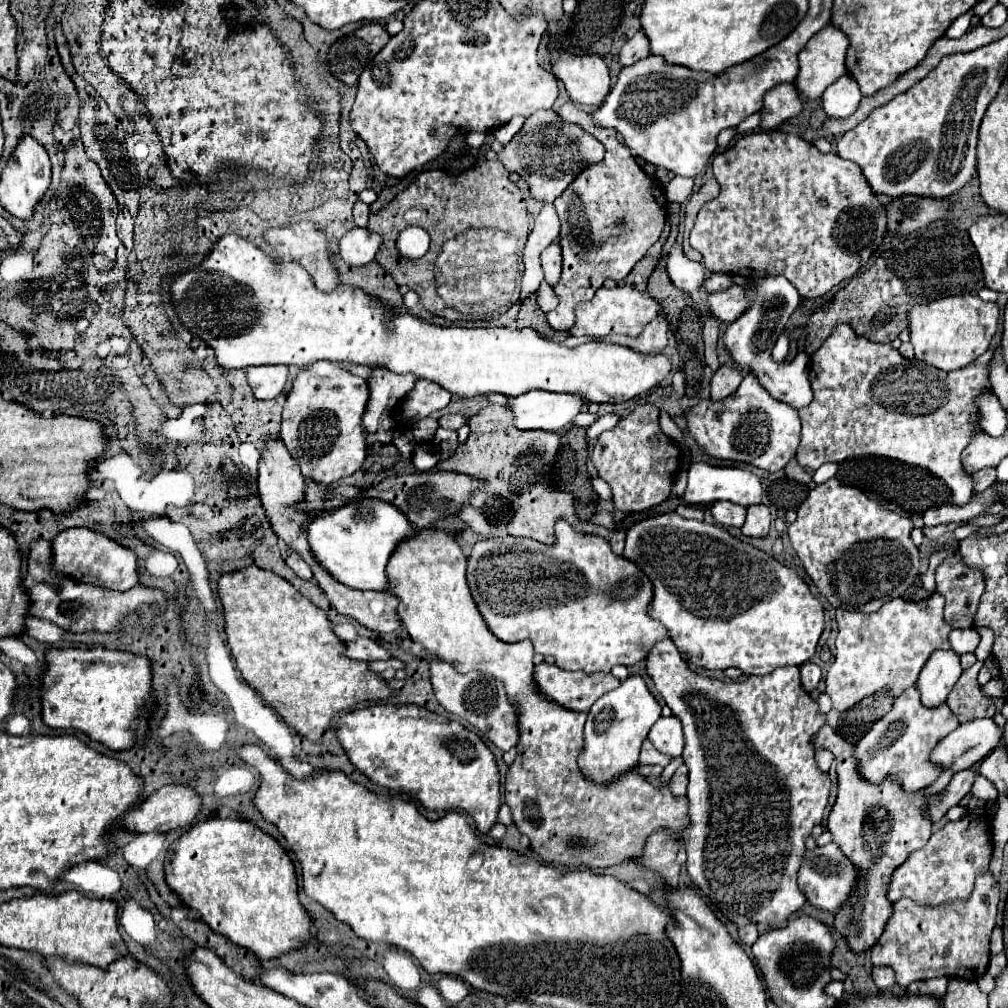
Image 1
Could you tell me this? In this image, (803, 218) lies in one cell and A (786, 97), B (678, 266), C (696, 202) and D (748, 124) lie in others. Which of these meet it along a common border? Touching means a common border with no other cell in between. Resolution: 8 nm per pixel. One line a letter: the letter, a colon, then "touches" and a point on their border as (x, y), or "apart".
A: touches (769, 130)
B: touches (704, 267)
C: touches (710, 200)
D: touches (748, 132)

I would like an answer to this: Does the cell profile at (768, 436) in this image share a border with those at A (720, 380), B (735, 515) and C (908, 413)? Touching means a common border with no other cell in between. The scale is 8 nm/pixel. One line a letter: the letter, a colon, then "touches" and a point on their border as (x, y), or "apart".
A: touches (729, 395)
B: apart
C: touches (801, 433)

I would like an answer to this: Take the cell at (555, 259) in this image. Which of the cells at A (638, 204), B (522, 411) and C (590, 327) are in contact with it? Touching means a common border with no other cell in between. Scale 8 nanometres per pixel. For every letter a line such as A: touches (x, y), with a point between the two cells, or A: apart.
A: touches (562, 264)
B: apart
C: apart

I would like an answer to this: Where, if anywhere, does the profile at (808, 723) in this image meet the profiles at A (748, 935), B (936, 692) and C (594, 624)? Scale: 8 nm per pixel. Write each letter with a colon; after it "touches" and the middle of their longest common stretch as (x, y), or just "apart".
A: touches (748, 924)
B: apart
C: touches (654, 645)

